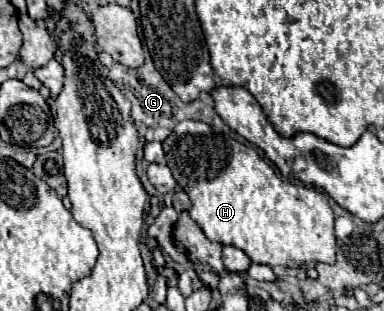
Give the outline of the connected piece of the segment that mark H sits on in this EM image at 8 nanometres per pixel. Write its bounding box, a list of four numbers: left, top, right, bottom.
[163,120,335,268]

